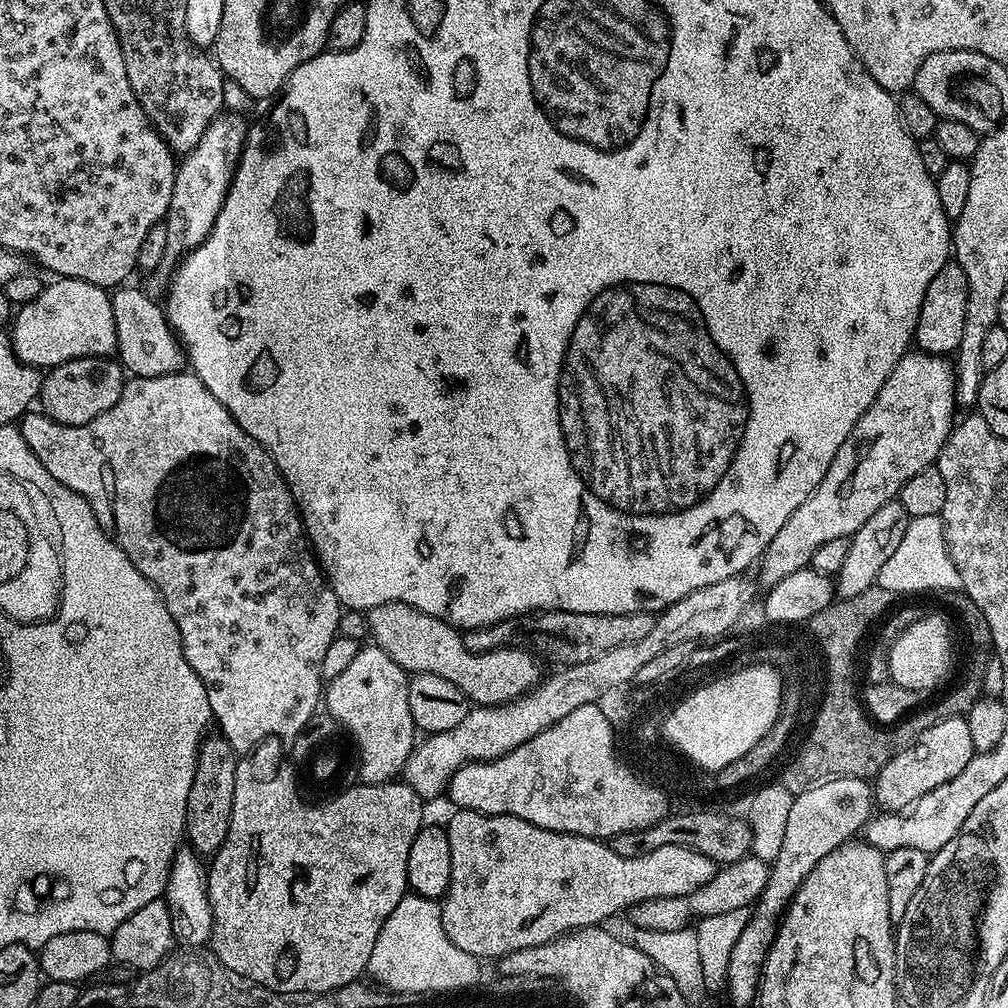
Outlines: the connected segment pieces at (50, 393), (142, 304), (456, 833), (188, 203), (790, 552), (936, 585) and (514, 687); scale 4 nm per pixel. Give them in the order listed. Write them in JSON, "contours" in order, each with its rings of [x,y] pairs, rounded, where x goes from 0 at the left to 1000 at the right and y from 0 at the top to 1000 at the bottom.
{"contours":[[[[86,353],[62,359],[57,365],[47,366],[46,372],[41,376],[39,408],[54,415],[54,419],[62,419],[65,423],[81,423],[89,419],[89,415],[105,411],[105,407],[117,399],[117,391],[121,391],[124,376],[124,366],[111,355]]],[[[119,284],[110,291],[115,328],[115,348],[118,360],[131,373],[164,373],[184,364],[183,346],[175,330],[167,322],[167,311],[159,306],[139,286]]],[[[461,802],[449,805],[449,807],[444,817],[442,816],[442,824],[446,831],[446,879],[439,887],[436,902],[438,907],[438,919],[442,923],[442,931],[446,931],[446,935],[450,935],[454,942],[473,950],[481,950],[480,948],[495,950],[510,942],[538,938],[551,929],[570,925],[573,921],[590,921],[603,915],[599,913],[613,908],[614,905],[622,906],[628,899],[639,893],[680,889],[692,883],[694,879],[700,879],[700,875],[704,875],[704,871],[708,871],[712,863],[712,859],[707,853],[700,851],[700,847],[692,847],[692,843],[685,843],[681,839],[653,839],[653,843],[645,843],[645,847],[637,847],[633,851],[617,851],[600,834],[585,829],[566,829],[563,825],[538,823],[513,810],[480,810],[476,806]]],[[[219,110],[208,121],[208,125],[204,125],[204,133],[196,137],[196,145],[192,145],[192,149],[188,149],[178,160],[165,215],[167,239],[164,263],[174,263],[184,250],[195,246],[208,232],[216,216],[216,208],[220,208],[220,200],[230,184],[230,174],[234,171],[246,136],[248,123],[241,118],[243,116],[239,112]]],[[[898,349],[891,363],[883,367],[883,375],[875,379],[875,387],[871,387],[859,411],[851,415],[839,438],[831,442],[831,450],[827,450],[819,474],[812,478],[808,490],[804,490],[804,494],[780,514],[776,526],[772,526],[762,539],[756,553],[758,568],[753,578],[765,581],[776,577],[780,569],[803,563],[812,542],[827,534],[843,534],[853,525],[855,518],[867,510],[867,506],[890,495],[907,470],[928,461],[938,435],[944,430],[944,412],[948,405],[945,362],[938,354],[922,349]]],[[[932,511],[925,513],[907,513],[902,515],[899,530],[887,551],[871,565],[869,579],[882,589],[889,587],[932,587],[938,589],[952,583],[950,562],[940,549],[940,539],[937,533],[937,518]]],[[[383,597],[364,604],[365,631],[368,638],[378,643],[399,665],[406,669],[435,669],[442,677],[450,677],[454,685],[469,699],[501,698],[527,687],[538,674],[536,659],[523,642],[501,641],[485,647],[462,645],[459,630],[447,619],[438,617],[403,597]]]]}

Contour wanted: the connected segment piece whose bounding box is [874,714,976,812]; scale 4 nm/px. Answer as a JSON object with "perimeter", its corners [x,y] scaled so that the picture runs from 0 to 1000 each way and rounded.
{"perimeter":[[[945,708],[935,716],[923,720],[899,744],[879,756],[879,760],[867,771],[867,798],[870,803],[879,806],[890,806],[902,801],[915,792],[915,788],[923,788],[927,780],[935,780],[935,776],[942,776],[946,768],[950,768],[962,756],[968,746],[965,733],[962,732],[962,720],[957,711]]]}

